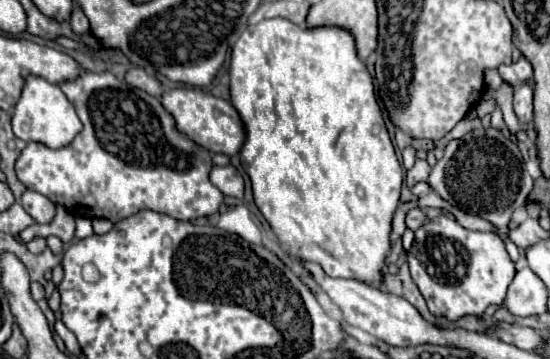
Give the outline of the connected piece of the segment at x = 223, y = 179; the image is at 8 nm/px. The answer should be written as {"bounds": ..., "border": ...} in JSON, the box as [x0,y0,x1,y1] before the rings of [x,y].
{"bounds":[210,165,244,199],"border":[[[214,165],[210,171],[210,181],[224,193],[236,199],[244,197],[244,189],[242,189],[242,175],[236,171],[236,167],[226,165],[226,167],[218,167]]]}

